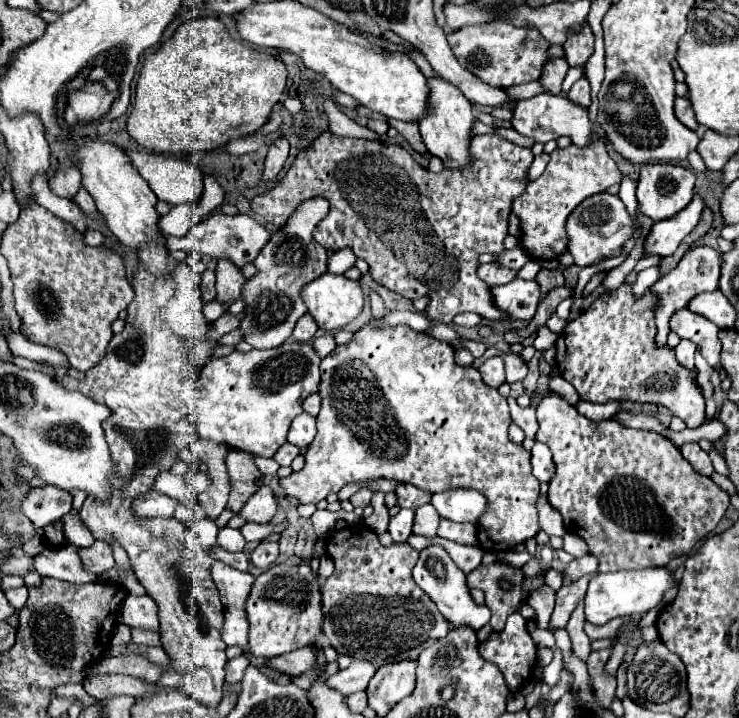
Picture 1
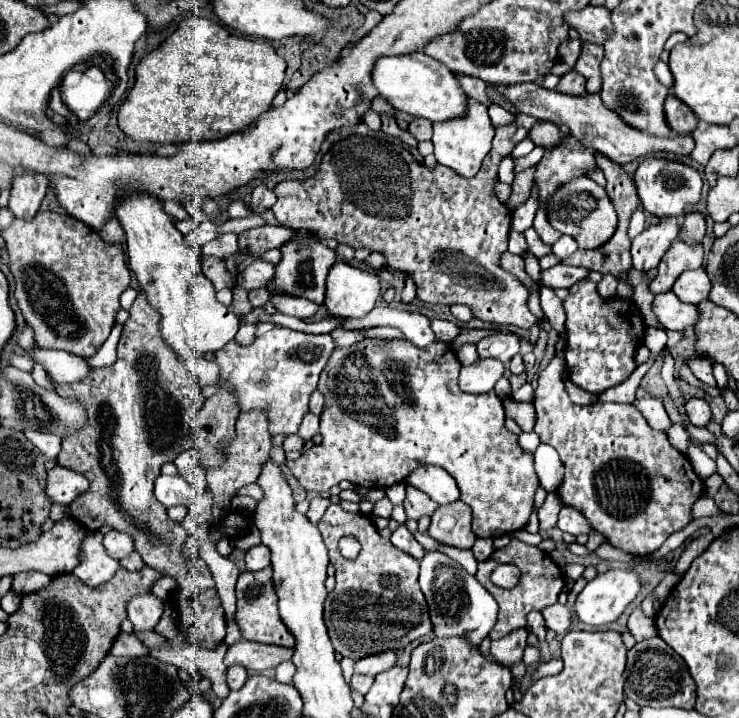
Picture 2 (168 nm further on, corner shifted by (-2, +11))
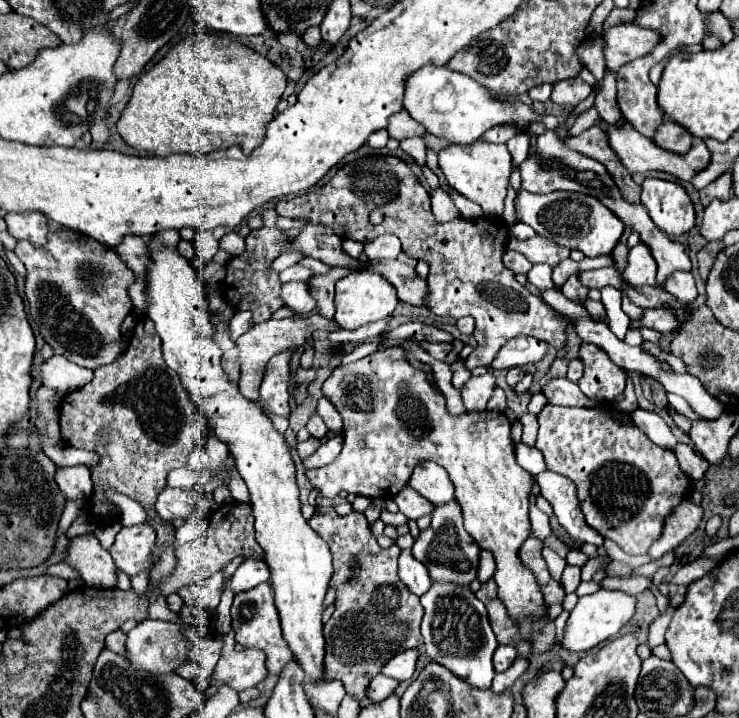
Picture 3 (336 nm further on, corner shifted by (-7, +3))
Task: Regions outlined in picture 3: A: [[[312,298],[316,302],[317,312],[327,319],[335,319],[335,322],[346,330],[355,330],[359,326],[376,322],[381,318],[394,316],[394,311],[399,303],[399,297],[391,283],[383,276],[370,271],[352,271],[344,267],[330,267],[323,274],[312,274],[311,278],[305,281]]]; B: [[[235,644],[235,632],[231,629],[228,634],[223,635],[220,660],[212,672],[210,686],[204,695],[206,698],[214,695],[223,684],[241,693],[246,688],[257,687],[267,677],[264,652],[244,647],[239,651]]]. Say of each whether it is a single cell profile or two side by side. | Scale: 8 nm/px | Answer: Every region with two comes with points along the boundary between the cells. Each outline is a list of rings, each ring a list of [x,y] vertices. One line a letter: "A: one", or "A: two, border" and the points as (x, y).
A: two, border (352, 271), (335, 283), (333, 295), (334, 318)
B: one

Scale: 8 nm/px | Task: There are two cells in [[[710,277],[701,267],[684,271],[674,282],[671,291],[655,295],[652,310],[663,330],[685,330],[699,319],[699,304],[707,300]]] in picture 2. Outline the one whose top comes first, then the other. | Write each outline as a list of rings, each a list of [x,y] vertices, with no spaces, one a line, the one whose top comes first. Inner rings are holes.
[[[701,267],[698,268],[698,270],[682,272],[682,274],[680,274],[680,276],[678,276],[678,279],[676,279],[674,282],[671,291],[673,294],[675,294],[675,296],[678,296],[682,302],[699,306],[702,300],[708,299],[710,287],[710,277],[708,276],[706,270]]]
[[[672,291],[655,295],[652,310],[663,330],[685,330],[695,326],[699,319],[697,305],[682,302]]]

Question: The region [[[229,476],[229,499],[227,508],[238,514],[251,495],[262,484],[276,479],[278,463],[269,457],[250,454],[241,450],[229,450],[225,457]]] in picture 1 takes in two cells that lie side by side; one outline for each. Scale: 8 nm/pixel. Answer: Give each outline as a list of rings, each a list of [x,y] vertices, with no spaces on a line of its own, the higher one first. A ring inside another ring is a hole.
[[[229,450],[225,457],[225,465],[229,476],[229,499],[227,508],[238,514],[248,502],[251,495],[267,483],[259,467],[256,467],[252,454],[241,450]]]
[[[252,454],[252,459],[254,460],[256,467],[259,467],[260,473],[262,473],[263,478],[265,478],[267,482],[272,482],[270,480],[272,477],[273,481],[276,479],[277,471],[279,468],[278,463],[274,462],[269,457],[262,457],[255,454]]]

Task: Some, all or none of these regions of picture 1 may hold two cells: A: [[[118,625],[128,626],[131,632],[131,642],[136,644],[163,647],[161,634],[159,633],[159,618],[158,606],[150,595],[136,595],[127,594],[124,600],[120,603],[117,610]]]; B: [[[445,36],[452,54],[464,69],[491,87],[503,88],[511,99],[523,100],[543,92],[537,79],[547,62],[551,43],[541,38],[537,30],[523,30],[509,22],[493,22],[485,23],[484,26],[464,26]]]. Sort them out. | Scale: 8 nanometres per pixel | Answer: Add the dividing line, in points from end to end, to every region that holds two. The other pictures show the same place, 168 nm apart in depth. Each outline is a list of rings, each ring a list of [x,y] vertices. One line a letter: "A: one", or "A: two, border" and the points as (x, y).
A: two, border (130, 628), (132, 626), (141, 626), (158, 630)
B: two, border (536, 80), (519, 84), (503, 88)

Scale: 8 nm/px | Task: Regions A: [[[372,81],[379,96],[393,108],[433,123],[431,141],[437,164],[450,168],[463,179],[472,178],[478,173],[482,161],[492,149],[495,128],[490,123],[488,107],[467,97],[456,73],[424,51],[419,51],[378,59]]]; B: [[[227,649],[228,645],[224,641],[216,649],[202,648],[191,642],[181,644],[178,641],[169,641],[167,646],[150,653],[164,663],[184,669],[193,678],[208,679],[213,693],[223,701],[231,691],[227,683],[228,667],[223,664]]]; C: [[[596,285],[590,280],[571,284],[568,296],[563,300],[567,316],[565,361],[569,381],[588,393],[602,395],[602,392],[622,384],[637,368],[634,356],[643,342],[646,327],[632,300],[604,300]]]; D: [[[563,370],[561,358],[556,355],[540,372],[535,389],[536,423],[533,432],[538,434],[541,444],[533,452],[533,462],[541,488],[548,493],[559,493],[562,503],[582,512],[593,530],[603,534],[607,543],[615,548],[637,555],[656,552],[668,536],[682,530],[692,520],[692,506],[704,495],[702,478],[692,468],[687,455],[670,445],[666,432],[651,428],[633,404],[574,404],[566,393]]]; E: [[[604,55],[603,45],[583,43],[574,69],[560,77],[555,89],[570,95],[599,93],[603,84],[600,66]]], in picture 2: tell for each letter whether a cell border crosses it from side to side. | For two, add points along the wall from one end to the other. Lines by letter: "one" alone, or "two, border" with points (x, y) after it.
A: two, border (468, 97), (468, 109), (460, 118), (433, 123)
B: one
C: one
D: two, border (541, 443), (549, 444), (554, 449), (563, 466), (559, 492)
E: two, border (574, 69), (585, 78), (586, 92)

